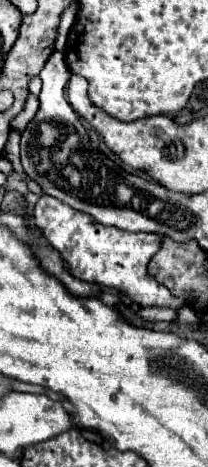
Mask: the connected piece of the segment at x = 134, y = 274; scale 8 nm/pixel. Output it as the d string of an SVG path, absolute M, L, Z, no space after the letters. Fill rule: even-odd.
M42 195L34 207L34 223L44 231L44 237L52 243L54 249L60 251L64 261L68 263L72 275L82 281L92 281L104 287L112 287L122 291L128 299L138 303L140 307L172 307L178 309L186 303L186 299L178 299L170 295L166 287L148 277L146 263L160 249L160 235L154 233L130 233L118 227L104 227L100 223L90 223L88 215L72 210L62 201ZM84 221L90 225L84 227Z

